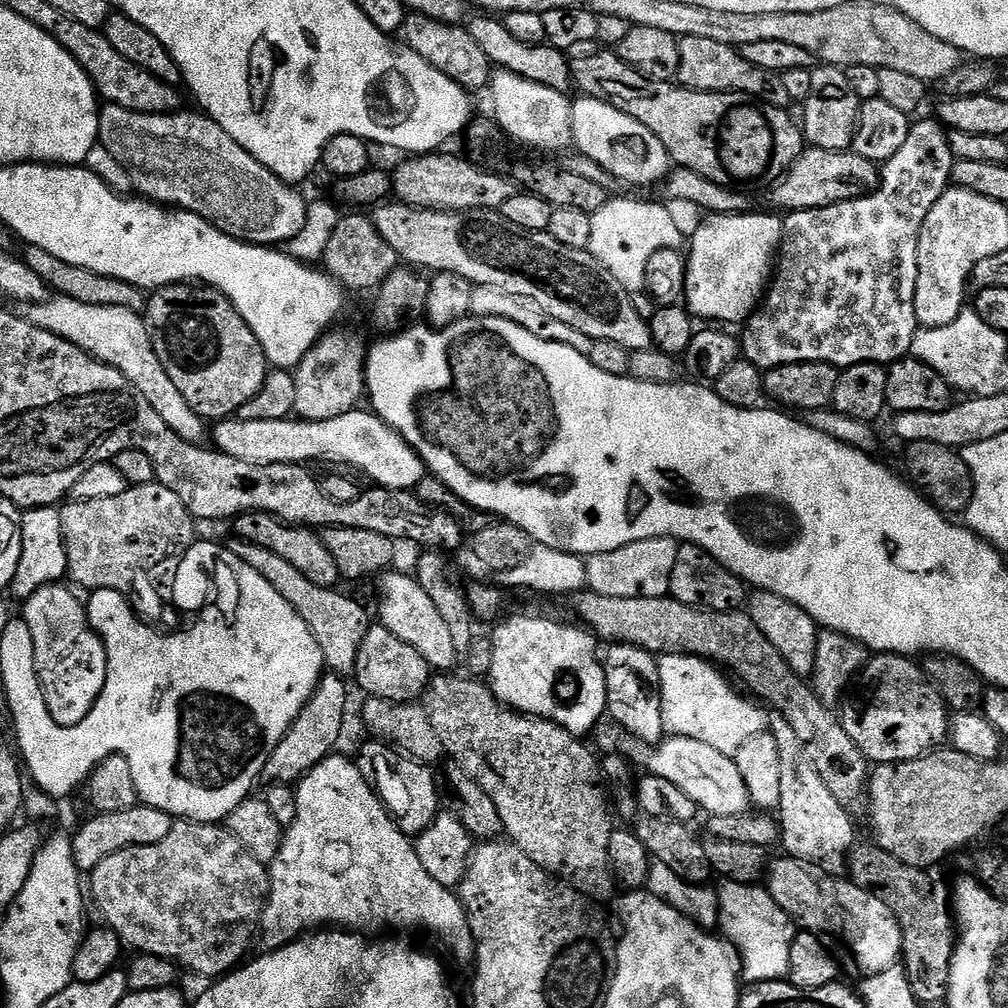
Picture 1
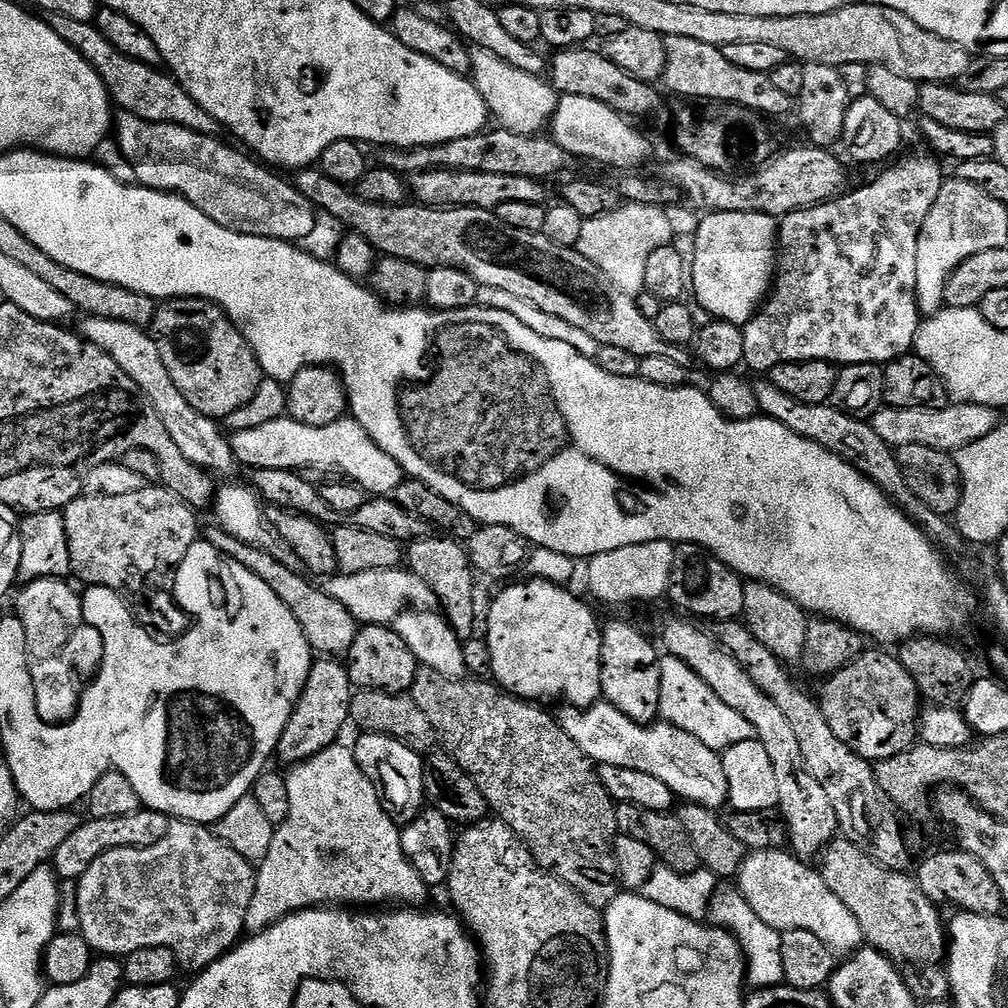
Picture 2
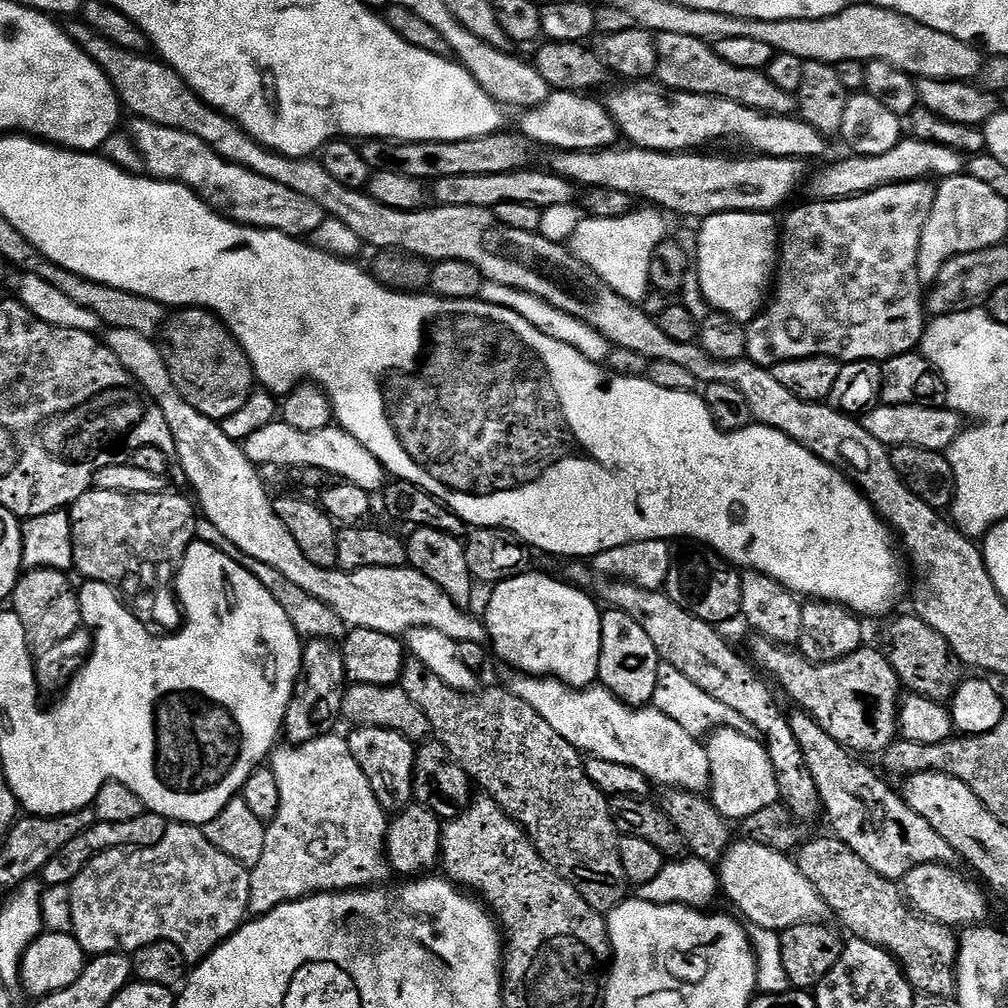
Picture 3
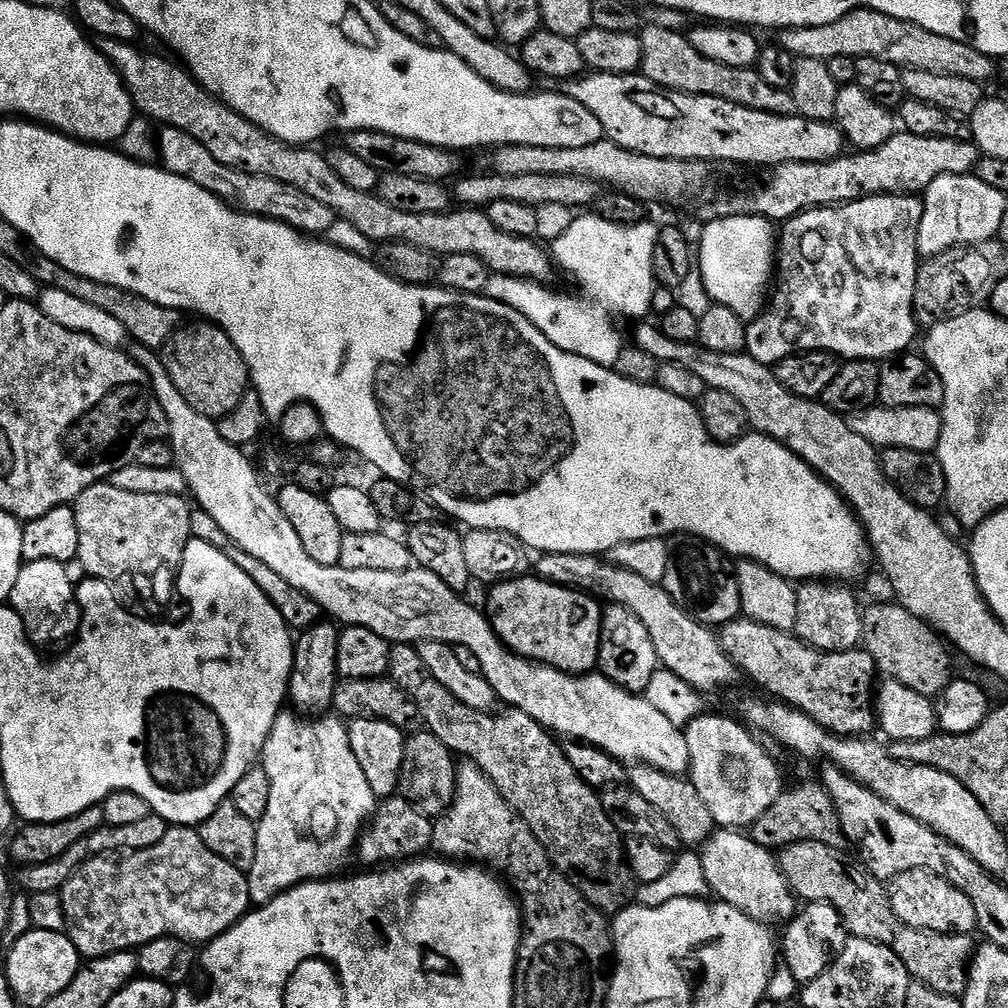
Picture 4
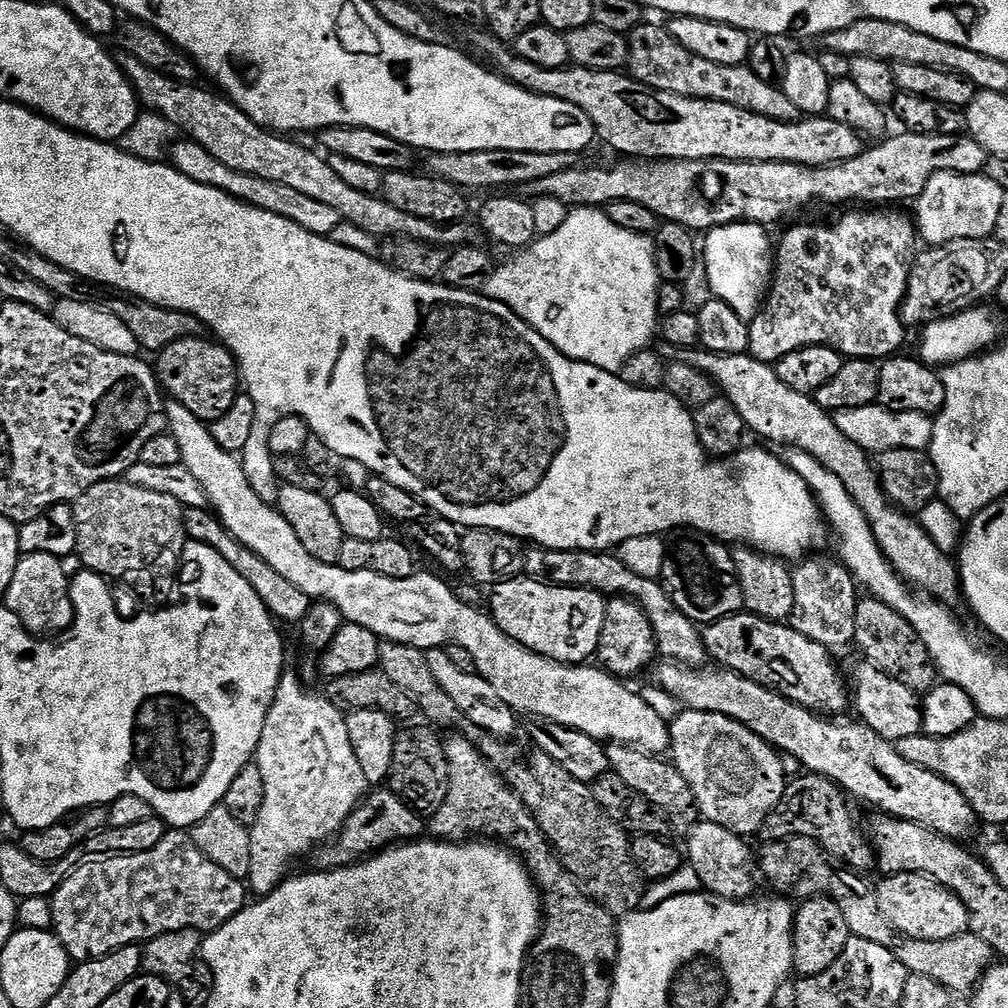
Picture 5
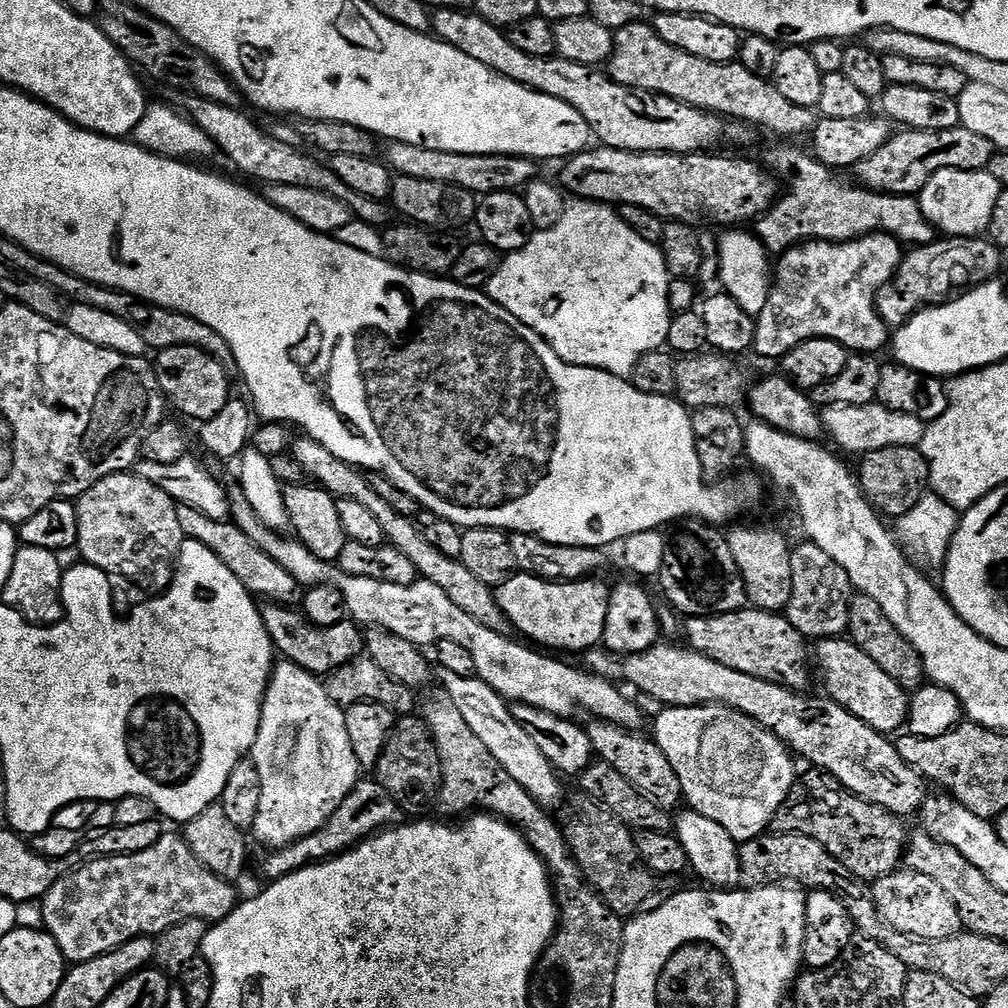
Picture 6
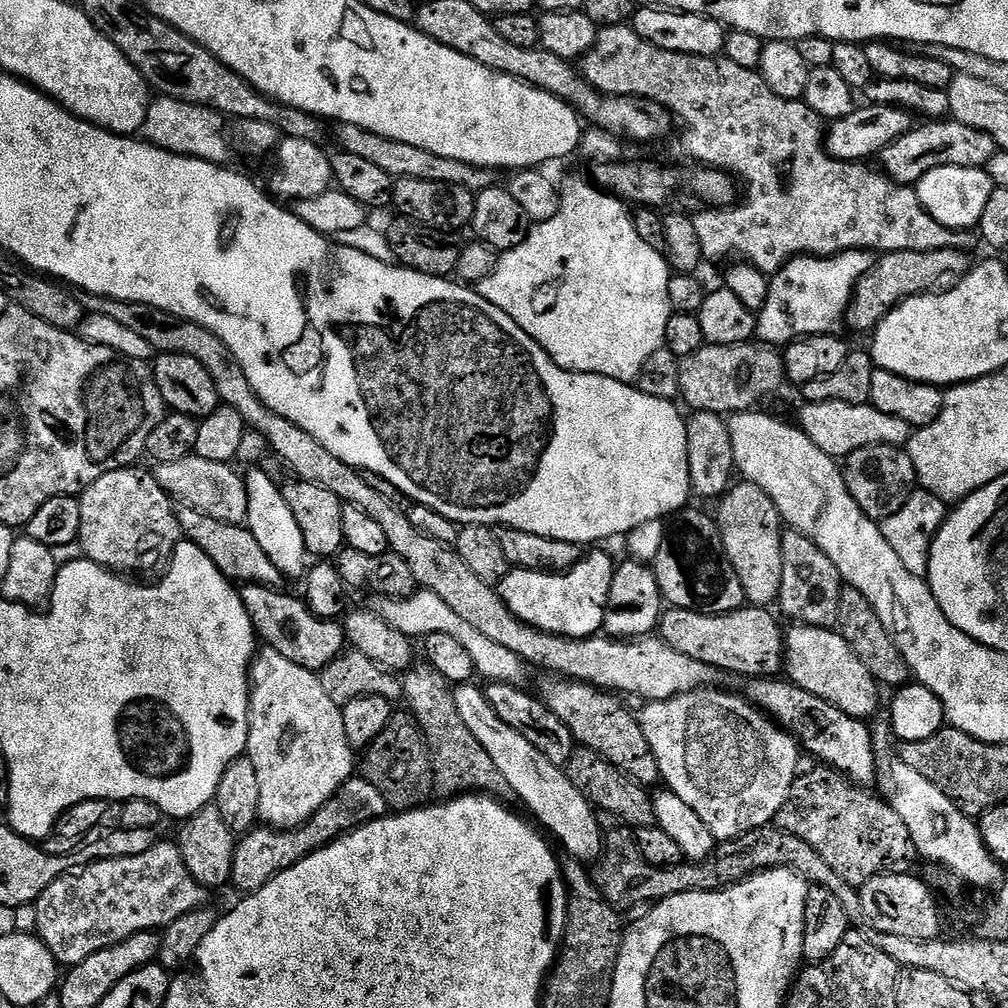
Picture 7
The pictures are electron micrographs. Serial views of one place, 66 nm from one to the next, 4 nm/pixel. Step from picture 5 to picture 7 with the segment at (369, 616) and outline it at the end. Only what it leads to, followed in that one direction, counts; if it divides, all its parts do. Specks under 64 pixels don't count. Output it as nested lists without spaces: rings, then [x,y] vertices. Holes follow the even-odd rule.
[[[417,590],[412,595],[403,598],[381,599],[379,604],[378,611],[382,619],[390,622],[390,626],[394,626],[394,630],[402,630],[402,634],[413,638],[423,638],[430,634],[450,634],[450,638],[455,638],[469,652],[470,659],[473,660],[476,667],[477,677],[482,678],[482,676],[485,676],[485,681],[493,684],[514,684],[520,686],[525,683],[523,680],[526,664],[523,660],[520,660],[518,654],[514,654],[511,650],[506,650],[506,646],[498,646],[498,642],[493,642],[491,638],[486,638],[480,631],[474,630],[474,626],[470,626],[470,622],[466,622],[463,618],[458,618],[458,614],[454,614],[454,610],[446,602],[442,602],[442,598],[438,598],[438,594]]]

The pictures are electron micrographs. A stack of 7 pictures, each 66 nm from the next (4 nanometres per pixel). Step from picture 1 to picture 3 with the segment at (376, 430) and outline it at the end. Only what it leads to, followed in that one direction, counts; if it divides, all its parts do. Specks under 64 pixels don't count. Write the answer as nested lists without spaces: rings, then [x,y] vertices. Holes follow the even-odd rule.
[[[277,422],[270,426],[262,426],[250,438],[242,441],[246,458],[257,466],[273,464],[276,468],[317,468],[320,472],[333,472],[333,477],[339,478],[345,484],[362,486],[362,490],[376,494],[383,489],[386,483],[384,467],[354,438],[339,426],[329,426],[322,430],[294,430],[294,426]]]

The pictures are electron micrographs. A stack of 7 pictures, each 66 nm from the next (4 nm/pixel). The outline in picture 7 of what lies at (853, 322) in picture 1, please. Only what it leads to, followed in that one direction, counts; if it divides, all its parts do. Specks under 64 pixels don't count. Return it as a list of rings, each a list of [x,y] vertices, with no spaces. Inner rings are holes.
[[[862,250],[837,256],[795,256],[769,279],[768,297],[756,317],[756,336],[769,346],[787,346],[803,336],[835,333],[836,323],[845,319],[861,278],[870,274],[873,265],[873,253]]]

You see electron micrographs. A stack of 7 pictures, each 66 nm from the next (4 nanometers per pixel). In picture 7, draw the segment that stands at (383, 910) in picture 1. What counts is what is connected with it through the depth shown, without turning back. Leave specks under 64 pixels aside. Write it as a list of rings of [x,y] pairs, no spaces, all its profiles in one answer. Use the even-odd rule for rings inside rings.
[[[267,646],[261,647],[258,655],[253,659],[250,673],[250,691],[252,693],[252,702],[250,704],[251,724],[248,727],[248,750],[246,754],[250,758],[250,762],[254,762],[254,770],[258,770],[258,791],[262,793],[258,798],[260,820],[267,827],[277,830],[297,828],[305,824],[318,810],[322,810],[322,806],[326,806],[326,802],[330,802],[330,798],[334,798],[336,791],[347,780],[351,780],[354,775],[354,769],[352,769],[354,749],[346,738],[346,726],[342,722],[341,705],[330,702],[330,694],[326,694],[326,690],[322,690],[322,682],[317,673],[298,666],[298,662],[290,662],[290,658],[282,658],[282,654],[278,654],[278,650]]]

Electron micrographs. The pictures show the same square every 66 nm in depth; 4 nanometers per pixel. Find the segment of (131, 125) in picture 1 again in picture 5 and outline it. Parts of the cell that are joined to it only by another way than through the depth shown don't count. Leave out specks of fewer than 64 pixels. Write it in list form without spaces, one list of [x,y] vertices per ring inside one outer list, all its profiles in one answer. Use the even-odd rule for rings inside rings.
[[[177,139],[170,153],[170,164],[194,182],[222,190],[236,200],[246,202],[258,210],[270,210],[270,214],[290,218],[295,224],[302,226],[302,230],[310,230],[310,234],[331,237],[332,231],[342,223],[338,210],[332,209],[331,206],[309,198],[307,194],[301,194],[291,186],[281,186],[279,182],[266,182],[262,178],[254,178],[238,170],[230,170],[230,166],[222,166],[222,162],[214,158],[214,154],[202,150],[202,146],[198,146],[198,142],[193,140]]]

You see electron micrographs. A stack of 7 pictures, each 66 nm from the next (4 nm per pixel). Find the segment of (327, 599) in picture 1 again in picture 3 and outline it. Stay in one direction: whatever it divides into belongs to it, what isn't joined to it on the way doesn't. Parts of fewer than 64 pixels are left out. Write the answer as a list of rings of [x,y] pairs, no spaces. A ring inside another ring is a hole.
[[[203,518],[197,519],[196,540],[199,543],[214,546],[214,550],[222,550],[222,554],[226,554],[226,558],[234,558],[234,562],[238,562],[238,566],[242,566],[242,570],[254,574],[254,578],[258,578],[258,582],[262,582],[262,586],[266,586],[266,590],[270,590],[270,594],[274,594],[274,602],[278,602],[278,606],[282,606],[282,610],[286,610],[286,618],[290,618],[290,626],[294,626],[296,633],[305,641],[343,641],[346,635],[346,625],[342,622],[342,618],[338,618],[338,614],[334,614],[334,610],[330,606],[326,606],[326,602],[314,598],[314,594],[306,594],[306,590],[301,590],[299,586],[294,586],[294,582],[290,582],[290,578],[285,578],[283,574],[278,574],[278,570],[274,570],[274,566],[266,566],[266,562],[258,562],[258,558],[253,558],[251,554],[242,554],[242,550],[238,550],[238,546],[234,546],[234,542],[230,542],[230,538],[226,538],[226,534],[218,531],[218,526],[214,526],[214,522]]]

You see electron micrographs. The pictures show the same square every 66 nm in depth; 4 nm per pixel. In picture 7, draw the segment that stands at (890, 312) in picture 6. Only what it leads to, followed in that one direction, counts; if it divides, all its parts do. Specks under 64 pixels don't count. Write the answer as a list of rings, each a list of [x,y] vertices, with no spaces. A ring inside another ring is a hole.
[[[949,250],[946,252],[890,252],[883,255],[872,267],[870,274],[863,276],[856,287],[856,293],[852,295],[852,304],[846,313],[847,323],[852,323],[858,331],[867,333],[875,329],[876,325],[892,311],[897,308],[903,300],[909,300],[915,296],[932,296],[936,292],[948,292],[954,286],[966,279],[970,271],[968,264],[969,253],[964,250]]]

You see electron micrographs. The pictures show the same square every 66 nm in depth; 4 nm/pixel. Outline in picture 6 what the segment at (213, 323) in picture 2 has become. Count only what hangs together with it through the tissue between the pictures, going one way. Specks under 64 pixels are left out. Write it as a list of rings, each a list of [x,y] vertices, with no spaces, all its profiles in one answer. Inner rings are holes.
[[[194,346],[159,349],[154,356],[154,367],[158,386],[164,391],[165,401],[171,407],[173,404],[181,412],[181,417],[189,416],[190,419],[196,420],[195,422],[209,420],[222,411],[222,406],[226,406],[230,398],[228,372],[224,369],[227,367]]]

